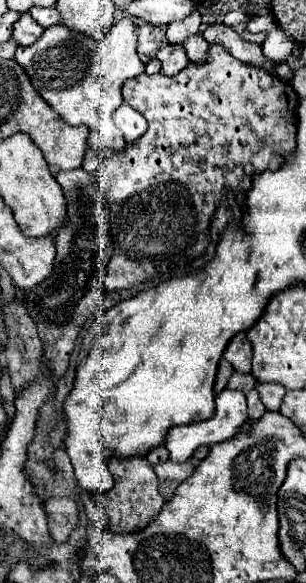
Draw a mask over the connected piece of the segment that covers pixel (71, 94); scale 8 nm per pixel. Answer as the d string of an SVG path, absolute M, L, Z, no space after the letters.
M130 18L120 20L118 24L112 26L110 34L106 36L104 42L96 42L92 36L84 36L84 34L74 34L72 30L68 30L62 24L50 26L46 28L44 36L34 42L32 46L18 46L16 50L16 62L26 70L32 86L36 88L36 92L48 102L48 106L62 118L66 120L70 126L88 126L90 132L90 140L92 140L92 148L98 150L100 154L118 154L124 150L126 140L122 138L122 132L114 126L112 122L112 112L122 104L122 84L134 76L140 76L144 72L144 64L140 62L138 54L136 54L136 26L132 24Z

